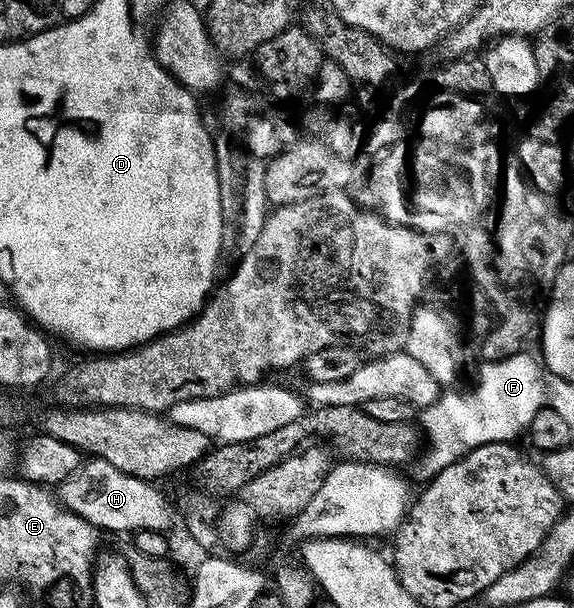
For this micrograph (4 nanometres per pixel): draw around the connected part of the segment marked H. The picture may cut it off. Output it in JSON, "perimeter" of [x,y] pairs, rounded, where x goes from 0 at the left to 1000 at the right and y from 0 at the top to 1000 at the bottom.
{"perimeter":[[[155,753],[105,796],[103,821],[115,839],[185,877],[230,878],[242,868],[293,877],[301,862],[301,836],[274,801],[272,794],[200,773],[193,760]]]}

